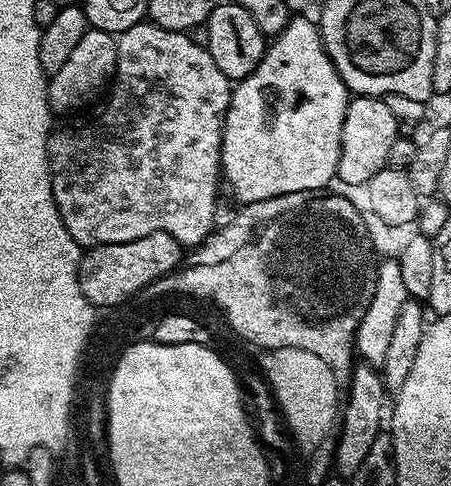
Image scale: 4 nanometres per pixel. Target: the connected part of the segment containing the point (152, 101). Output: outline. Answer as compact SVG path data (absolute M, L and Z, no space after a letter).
M140 22L129 26L129 30L118 33L115 75L110 88L111 97L108 98L107 105L100 110L99 117L92 124L87 124L84 128L56 127L47 137L47 165L51 168L51 189L55 195L55 205L63 220L63 225L67 227L71 236L83 229L101 234L135 235L139 239L142 236L153 234L154 231L165 231L183 246L200 244L206 236L211 235L217 224L215 195L219 192L219 180L221 184L223 123L227 120L227 111L231 105L232 81L228 80L225 74L221 74L217 62L213 62L207 49L197 46L197 42L193 42L188 33L170 32L156 24Z

